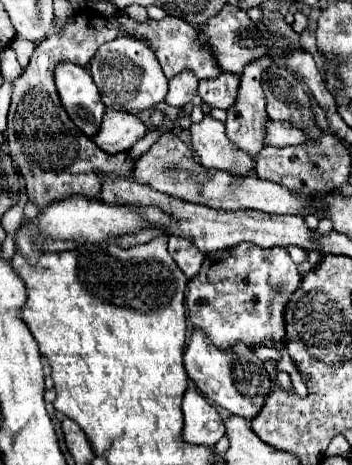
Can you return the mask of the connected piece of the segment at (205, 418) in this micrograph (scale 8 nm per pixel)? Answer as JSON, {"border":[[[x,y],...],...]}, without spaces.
{"border":[[[190,389],[184,395],[182,401],[182,413],[184,413],[184,431],[182,439],[186,443],[212,447],[224,437],[224,423],[218,411],[204,401],[204,397]]]}

